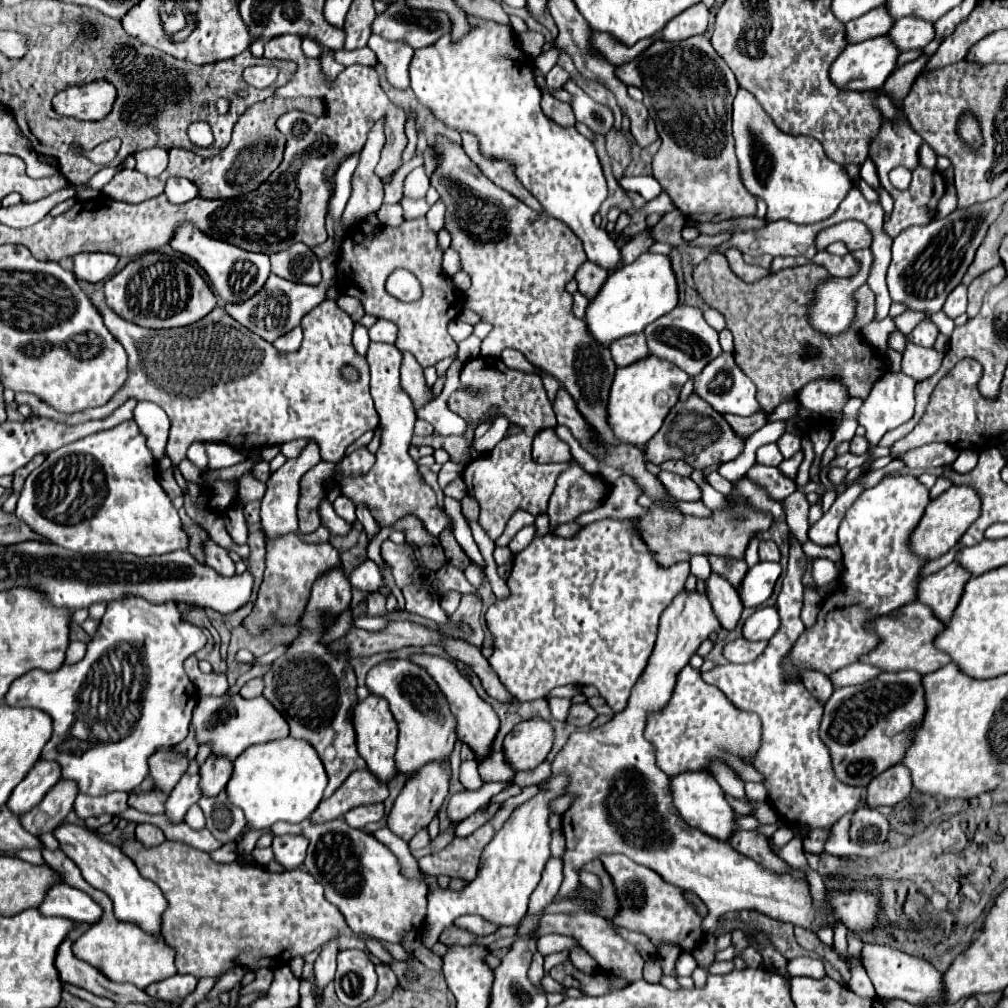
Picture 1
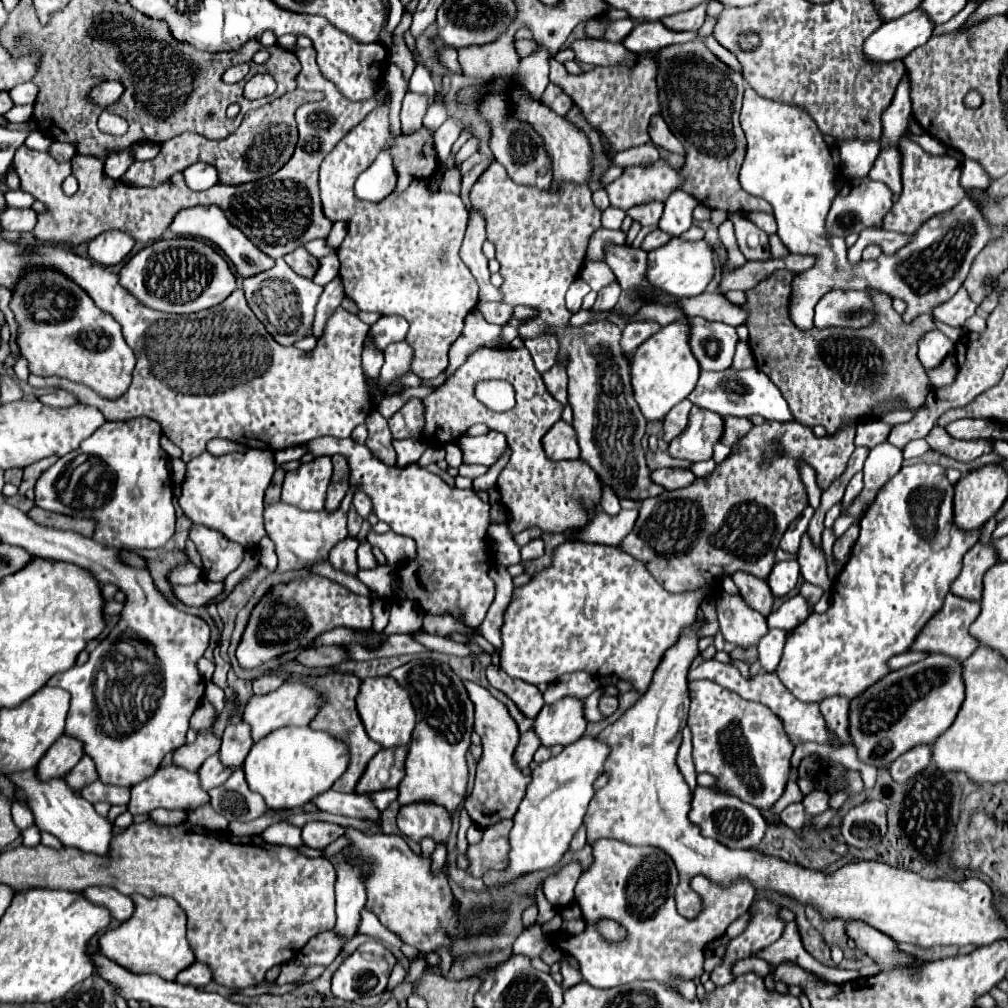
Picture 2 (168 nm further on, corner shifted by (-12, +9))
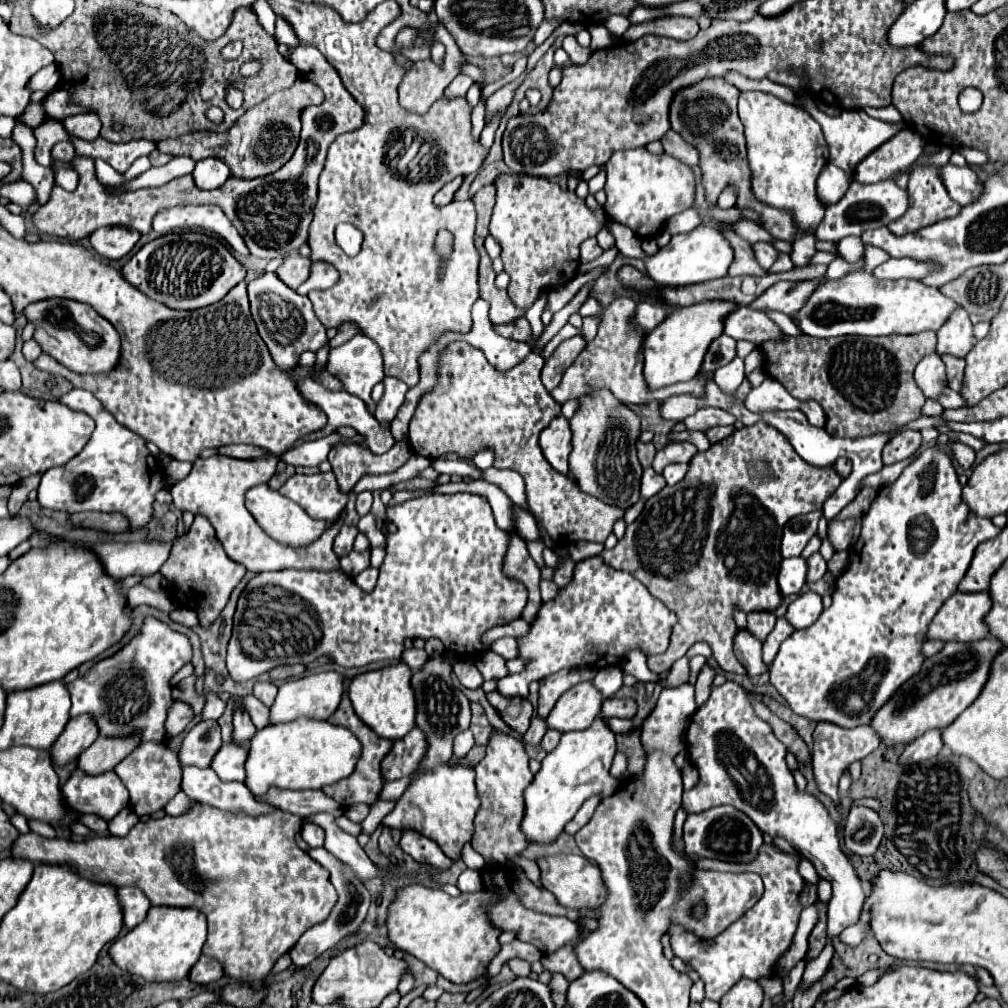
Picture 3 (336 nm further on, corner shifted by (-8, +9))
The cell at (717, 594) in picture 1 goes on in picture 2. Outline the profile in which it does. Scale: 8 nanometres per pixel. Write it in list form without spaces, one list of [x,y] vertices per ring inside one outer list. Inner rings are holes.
[[[721,592],[717,596],[717,616],[725,640],[735,646],[755,646],[761,634],[767,632],[765,618],[757,610],[749,608],[741,594]]]

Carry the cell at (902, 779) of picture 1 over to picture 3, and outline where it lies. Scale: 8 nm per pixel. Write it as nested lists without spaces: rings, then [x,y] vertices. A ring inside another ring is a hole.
[[[929,730],[927,734],[919,736],[909,746],[905,746],[905,750],[901,754],[901,762],[903,764],[915,764],[915,762],[929,760],[929,758],[937,756],[941,748],[943,748],[941,730]]]

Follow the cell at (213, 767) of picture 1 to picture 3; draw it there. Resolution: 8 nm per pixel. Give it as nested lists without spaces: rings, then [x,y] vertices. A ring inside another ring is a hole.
[[[237,706],[233,712],[233,738],[235,738],[235,742],[245,742],[245,740],[253,738],[255,732],[257,732],[257,728],[253,726],[249,712]]]

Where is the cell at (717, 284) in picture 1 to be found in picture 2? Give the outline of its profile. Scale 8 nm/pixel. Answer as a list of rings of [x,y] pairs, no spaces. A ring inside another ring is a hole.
[[[777,270],[757,286],[745,292],[745,304],[741,306],[747,312],[747,328],[749,328],[749,348],[755,356],[755,366],[757,370],[765,372],[771,382],[781,390],[783,398],[789,404],[789,410],[793,418],[805,426],[817,426],[821,424],[827,432],[835,432],[839,426],[845,422],[861,422],[871,418],[871,408],[889,398],[905,398],[909,402],[909,408],[915,410],[921,406],[925,400],[925,394],[931,388],[931,382],[925,374],[925,368],[921,366],[917,358],[917,338],[929,330],[935,328],[931,314],[919,316],[919,324],[905,324],[901,316],[893,310],[891,306],[891,296],[867,288],[865,292],[869,294],[873,302],[873,310],[877,312],[873,322],[865,328],[811,328],[811,330],[801,330],[793,324],[789,316],[789,304],[793,296],[793,280],[797,272],[791,270]]]

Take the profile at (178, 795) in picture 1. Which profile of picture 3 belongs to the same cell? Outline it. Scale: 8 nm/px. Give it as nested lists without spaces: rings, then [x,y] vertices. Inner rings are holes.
[[[223,744],[215,754],[211,768],[225,782],[245,782],[245,760],[247,750],[237,744]]]

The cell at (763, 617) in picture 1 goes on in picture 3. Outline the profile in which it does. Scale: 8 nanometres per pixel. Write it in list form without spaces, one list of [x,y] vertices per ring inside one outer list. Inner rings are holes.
[[[805,592],[801,594],[789,608],[785,618],[789,618],[789,622],[795,628],[809,628],[823,612],[823,602],[821,596],[815,592]]]

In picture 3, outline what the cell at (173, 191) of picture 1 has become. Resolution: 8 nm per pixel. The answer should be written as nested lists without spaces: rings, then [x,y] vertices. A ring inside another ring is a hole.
[[[205,158],[205,160],[197,162],[197,166],[193,170],[193,180],[201,190],[219,188],[225,184],[225,180],[229,176],[231,176],[229,166],[219,158]]]

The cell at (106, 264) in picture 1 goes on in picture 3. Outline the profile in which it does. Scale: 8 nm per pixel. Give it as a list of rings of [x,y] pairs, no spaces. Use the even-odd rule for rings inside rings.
[[[99,228],[91,234],[91,246],[109,260],[119,260],[127,256],[139,240],[139,232],[133,228]]]

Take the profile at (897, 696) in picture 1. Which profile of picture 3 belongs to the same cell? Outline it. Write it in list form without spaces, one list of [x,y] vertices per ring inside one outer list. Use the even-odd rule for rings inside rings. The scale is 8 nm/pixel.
[[[987,636],[971,644],[947,642],[945,648],[927,658],[921,672],[905,682],[905,686],[875,714],[871,726],[889,746],[909,744],[933,728],[947,728],[981,694],[989,678],[991,664],[1003,648],[1003,642],[995,636]]]

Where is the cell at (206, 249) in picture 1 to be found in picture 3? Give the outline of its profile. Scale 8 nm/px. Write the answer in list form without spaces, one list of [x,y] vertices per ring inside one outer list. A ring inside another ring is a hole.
[[[173,206],[163,208],[153,218],[153,230],[157,234],[169,234],[169,232],[183,232],[183,230],[205,230],[219,234],[237,254],[249,256],[249,250],[241,238],[241,234],[235,230],[231,220],[225,216],[225,212],[219,206]]]

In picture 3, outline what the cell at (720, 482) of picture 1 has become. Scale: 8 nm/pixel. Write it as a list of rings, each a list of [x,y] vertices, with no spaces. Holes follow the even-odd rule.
[[[685,430],[685,432],[679,432],[679,434],[671,434],[671,440],[689,440],[689,442],[693,442],[693,444],[697,446],[697,450],[701,450],[701,452],[711,446],[709,440],[705,440],[703,432],[691,432],[691,430]]]

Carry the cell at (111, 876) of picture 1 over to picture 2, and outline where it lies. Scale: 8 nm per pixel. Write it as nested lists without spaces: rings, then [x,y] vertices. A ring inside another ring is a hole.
[[[27,770],[25,774],[13,774],[11,778],[19,788],[19,800],[29,806],[29,810],[35,816],[35,824],[39,830],[51,832],[57,836],[63,846],[73,846],[83,852],[93,852],[99,856],[109,854],[111,850],[111,838],[113,838],[113,824],[99,816],[91,802],[85,802],[85,798],[77,796],[69,790],[69,786],[63,782],[63,778],[39,782],[35,778],[35,770]]]

